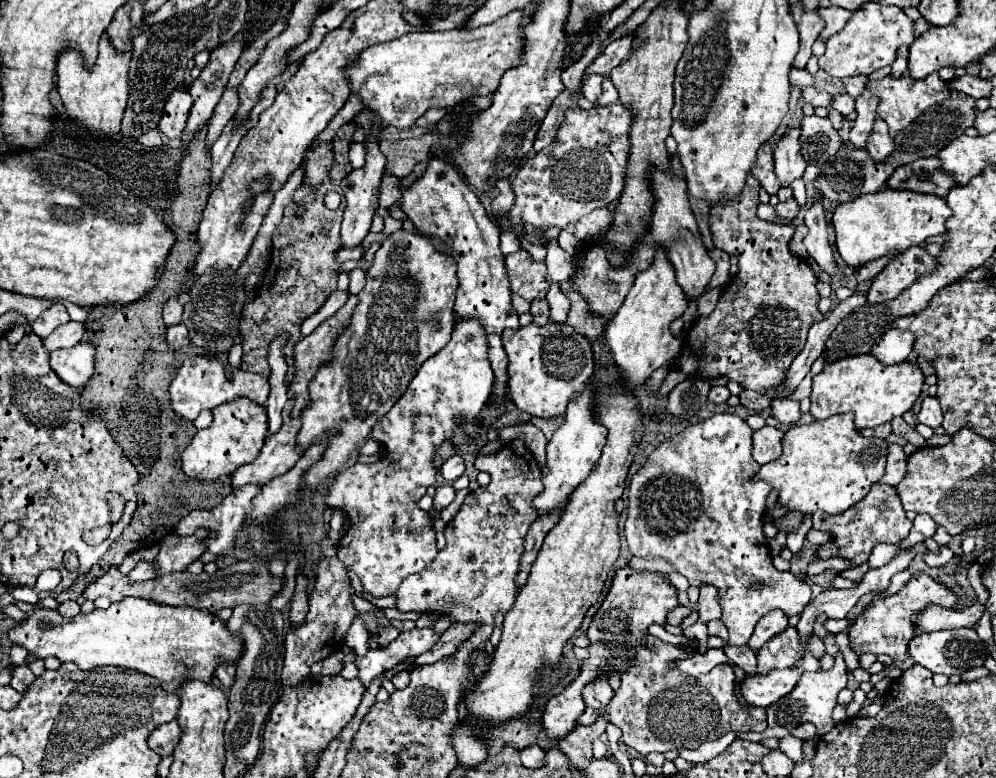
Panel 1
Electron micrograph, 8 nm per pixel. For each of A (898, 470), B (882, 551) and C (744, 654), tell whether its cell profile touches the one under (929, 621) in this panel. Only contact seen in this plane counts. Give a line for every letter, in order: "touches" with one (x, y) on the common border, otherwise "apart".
A: apart
B: apart
C: apart

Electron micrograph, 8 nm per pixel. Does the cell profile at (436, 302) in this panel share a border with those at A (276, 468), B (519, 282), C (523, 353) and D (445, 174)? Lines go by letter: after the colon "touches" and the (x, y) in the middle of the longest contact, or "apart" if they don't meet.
A: touches (297, 435)
B: apart
C: apart
D: touches (456, 269)

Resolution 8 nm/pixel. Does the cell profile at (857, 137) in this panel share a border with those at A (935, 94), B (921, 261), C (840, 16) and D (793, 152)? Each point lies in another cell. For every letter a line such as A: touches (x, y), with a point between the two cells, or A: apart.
A: touches (871, 92)
B: apart
C: apart
D: apart

